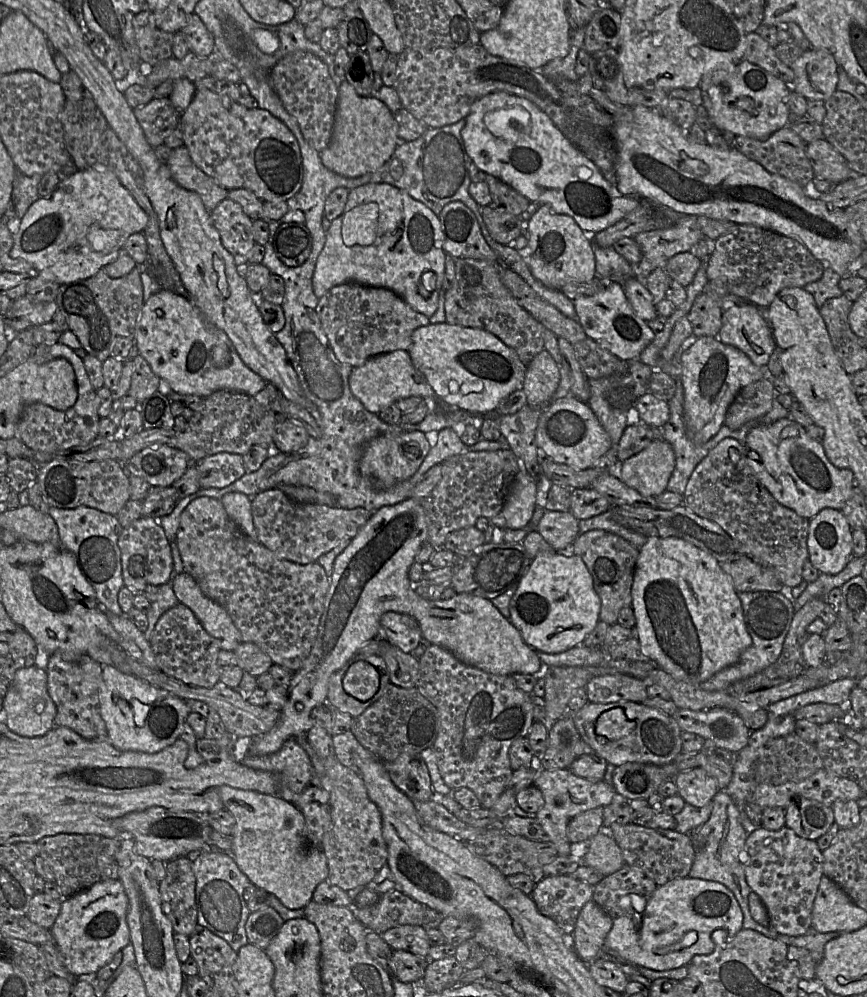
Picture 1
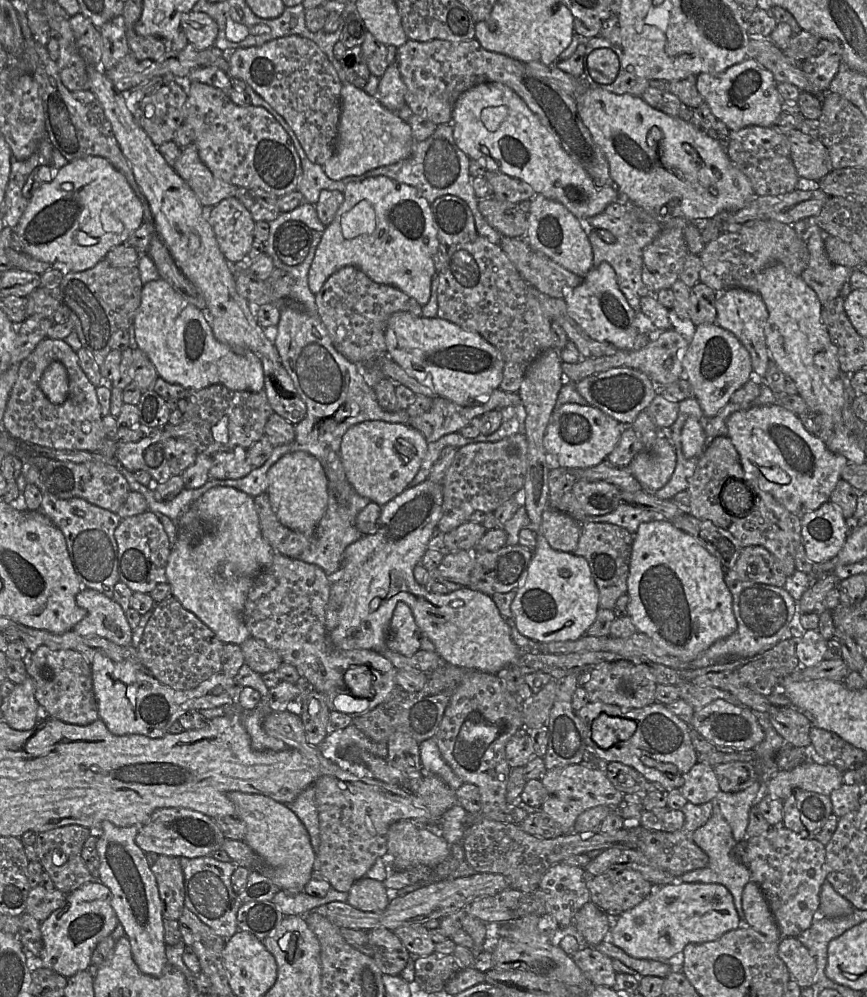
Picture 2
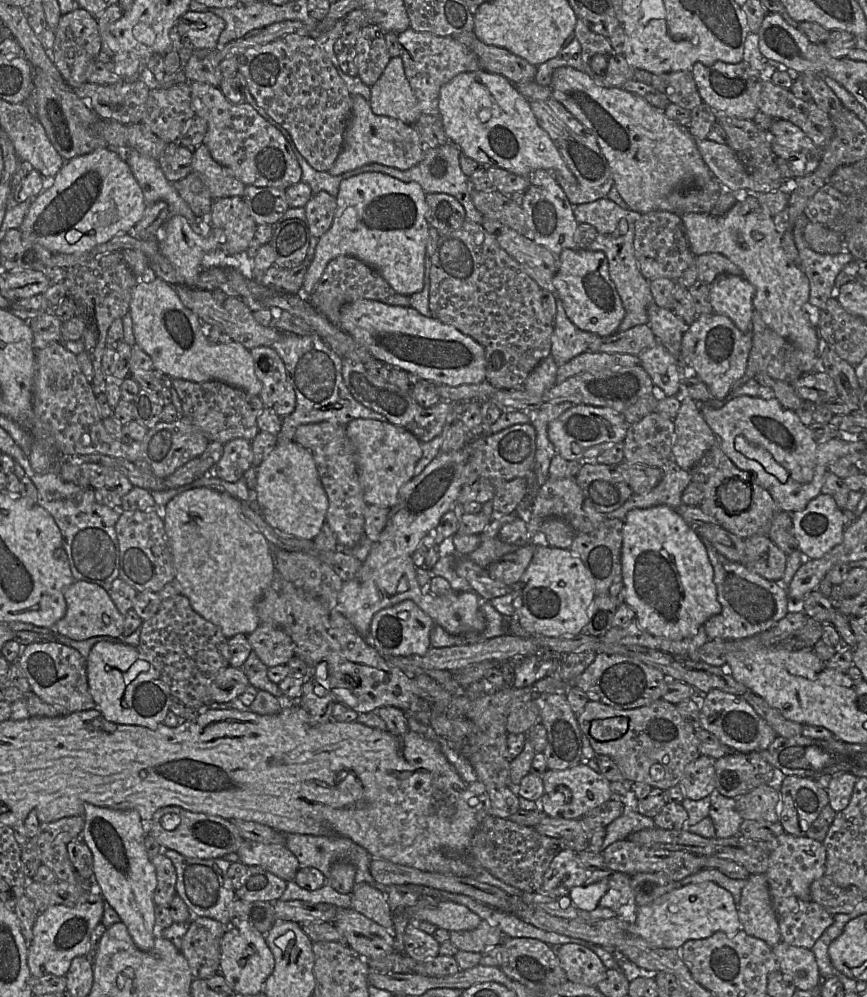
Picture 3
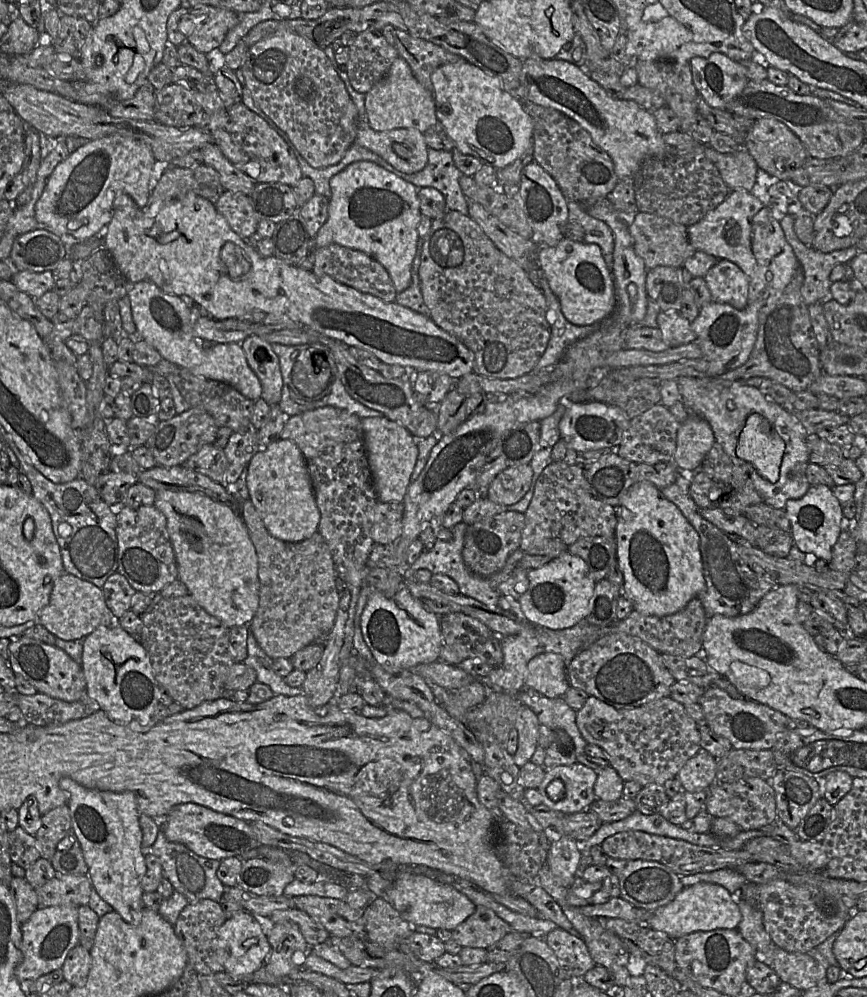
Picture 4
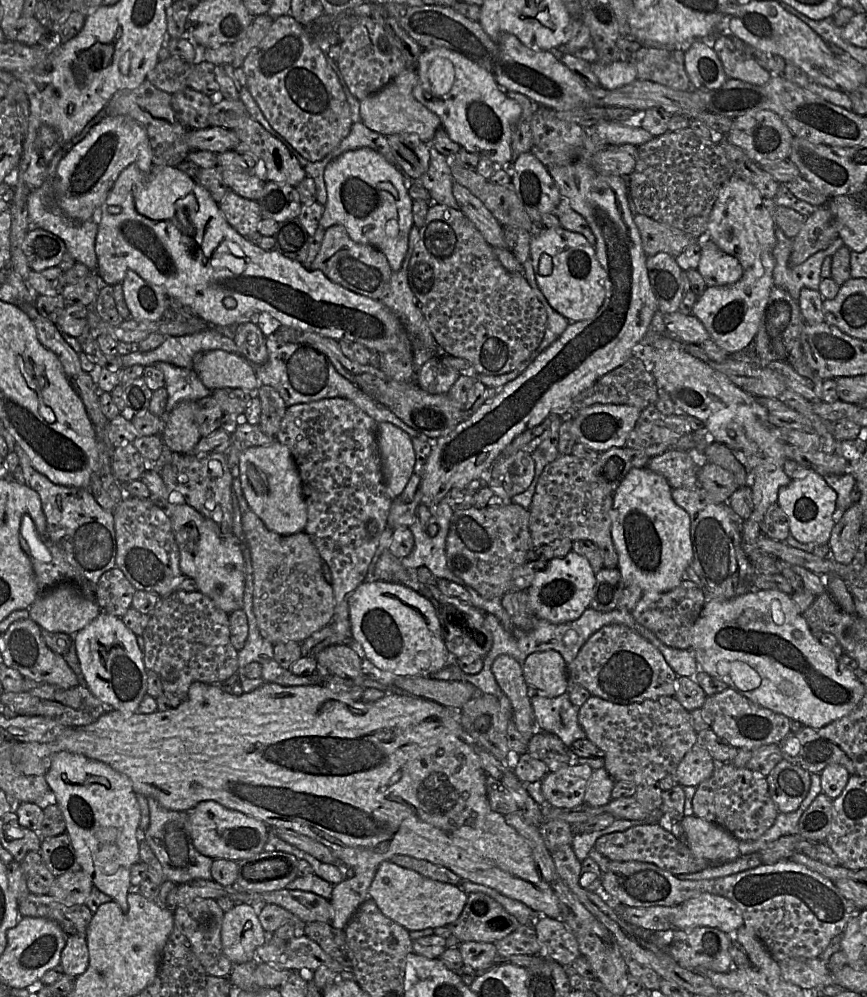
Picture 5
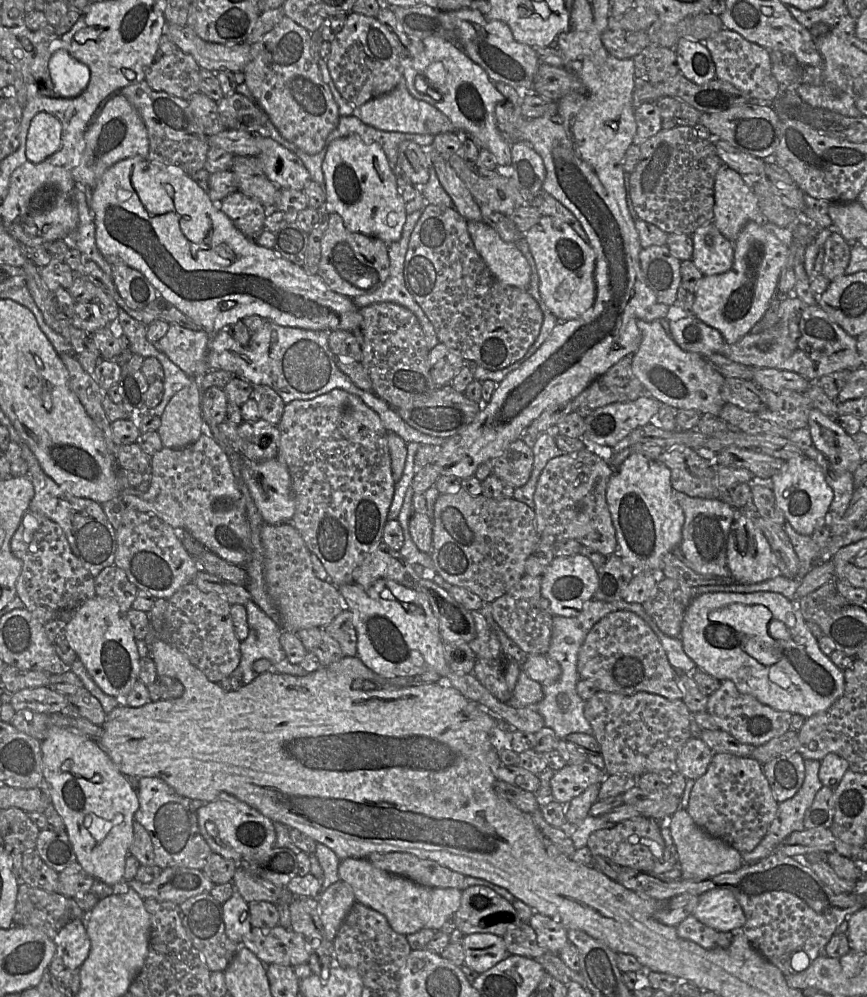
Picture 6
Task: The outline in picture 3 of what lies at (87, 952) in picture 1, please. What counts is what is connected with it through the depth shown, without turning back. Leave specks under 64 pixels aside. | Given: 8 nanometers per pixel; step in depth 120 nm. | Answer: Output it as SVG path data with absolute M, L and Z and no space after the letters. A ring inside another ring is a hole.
M83 894L71 905L55 905L37 916L33 926L33 940L28 948L28 967L32 978L52 974L65 976L71 961L85 956L95 927L101 923L104 911L102 894Z

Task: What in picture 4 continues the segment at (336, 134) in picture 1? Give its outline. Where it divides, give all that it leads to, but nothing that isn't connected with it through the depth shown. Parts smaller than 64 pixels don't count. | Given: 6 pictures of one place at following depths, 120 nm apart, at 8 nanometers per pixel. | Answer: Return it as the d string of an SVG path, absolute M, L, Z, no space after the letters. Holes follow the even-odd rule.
M366 120L360 121L354 143L369 149L407 174L419 172L428 161L424 133L413 128L376 131Z

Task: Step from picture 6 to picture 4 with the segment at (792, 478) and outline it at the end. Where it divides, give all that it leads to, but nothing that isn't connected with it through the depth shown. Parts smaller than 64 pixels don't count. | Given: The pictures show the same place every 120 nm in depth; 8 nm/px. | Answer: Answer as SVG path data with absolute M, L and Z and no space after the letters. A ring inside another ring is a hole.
M812 485L800 499L790 499L784 508L791 524L791 535L794 544L803 553L813 553L817 558L830 562L833 548L848 521L843 514L843 507L833 491L825 485Z

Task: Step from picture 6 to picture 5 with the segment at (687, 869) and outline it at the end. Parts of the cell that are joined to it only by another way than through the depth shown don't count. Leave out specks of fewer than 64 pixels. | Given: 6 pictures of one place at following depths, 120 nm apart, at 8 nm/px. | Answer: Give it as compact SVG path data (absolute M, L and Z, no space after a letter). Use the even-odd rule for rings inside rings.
M695 815L679 821L692 854L711 864L723 864L740 856L739 840L723 827Z

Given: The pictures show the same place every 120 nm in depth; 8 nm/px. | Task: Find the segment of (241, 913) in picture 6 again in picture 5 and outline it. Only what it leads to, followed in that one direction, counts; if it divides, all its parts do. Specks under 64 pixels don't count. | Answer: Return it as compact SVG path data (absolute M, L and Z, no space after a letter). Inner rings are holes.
M247 903L235 904L224 913L222 922L224 954L233 965L254 960L256 949L265 942L264 931L258 918L258 908Z

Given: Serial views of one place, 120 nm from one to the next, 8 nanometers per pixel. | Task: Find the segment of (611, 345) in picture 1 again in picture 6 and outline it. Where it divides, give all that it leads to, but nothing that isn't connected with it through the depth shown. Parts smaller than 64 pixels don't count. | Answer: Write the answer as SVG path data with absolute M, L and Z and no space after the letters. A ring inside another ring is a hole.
M542 215L539 222L525 234L529 250L536 264L541 298L559 321L579 318L594 304L595 252L567 223Z

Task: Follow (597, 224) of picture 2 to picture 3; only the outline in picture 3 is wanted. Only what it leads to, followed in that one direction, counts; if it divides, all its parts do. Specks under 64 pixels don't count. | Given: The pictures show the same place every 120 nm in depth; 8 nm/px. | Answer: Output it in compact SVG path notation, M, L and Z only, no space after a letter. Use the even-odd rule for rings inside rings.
M608 198L575 205L573 214L578 223L590 224L597 231L597 236L587 250L602 251L607 257L610 278L625 310L617 331L625 331L637 325L647 324L649 321L647 309L654 301L649 286L650 281L644 278L639 270L633 246L636 224L642 214L623 209Z

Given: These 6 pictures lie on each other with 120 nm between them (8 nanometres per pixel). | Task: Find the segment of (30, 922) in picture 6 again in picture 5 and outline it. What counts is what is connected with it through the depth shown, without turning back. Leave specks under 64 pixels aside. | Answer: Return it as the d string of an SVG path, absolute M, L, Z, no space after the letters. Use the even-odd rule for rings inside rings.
M30 893L18 901L21 917L42 917L56 922L69 935L78 935L86 939L93 914L86 904L66 905L50 895Z

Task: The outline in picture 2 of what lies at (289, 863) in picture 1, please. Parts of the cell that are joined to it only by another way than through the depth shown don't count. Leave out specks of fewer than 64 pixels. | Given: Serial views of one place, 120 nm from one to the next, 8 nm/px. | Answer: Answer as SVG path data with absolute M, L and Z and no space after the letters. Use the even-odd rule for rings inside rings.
M238 791L228 793L236 809L236 817L246 825L244 841L259 859L256 868L281 890L290 893L304 891L314 871L315 851L310 836L298 816L288 807L268 796Z

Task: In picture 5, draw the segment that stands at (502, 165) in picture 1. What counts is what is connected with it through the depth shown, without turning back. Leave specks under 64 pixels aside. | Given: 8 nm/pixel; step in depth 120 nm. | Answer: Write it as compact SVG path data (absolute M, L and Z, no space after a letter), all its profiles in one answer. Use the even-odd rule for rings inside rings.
M444 47L423 49L416 72L418 84L413 89L413 96L439 116L441 127L452 141L495 164L512 162L512 133L521 107L506 95L504 87L499 87L492 72Z

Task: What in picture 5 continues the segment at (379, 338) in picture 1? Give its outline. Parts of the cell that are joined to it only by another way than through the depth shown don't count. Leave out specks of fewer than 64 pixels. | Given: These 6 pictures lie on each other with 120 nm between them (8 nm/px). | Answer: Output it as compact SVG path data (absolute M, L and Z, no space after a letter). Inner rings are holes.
M339 224L326 229L311 269L320 270L332 282L374 300L381 300L389 292L392 270L386 256L373 246L353 241Z

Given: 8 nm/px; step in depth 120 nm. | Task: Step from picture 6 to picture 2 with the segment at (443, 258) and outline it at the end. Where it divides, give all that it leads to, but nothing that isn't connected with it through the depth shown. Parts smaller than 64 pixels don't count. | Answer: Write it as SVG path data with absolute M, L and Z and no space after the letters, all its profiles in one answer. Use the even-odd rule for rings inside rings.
M478 236L475 240L465 243L449 246L444 265L438 273L438 290L437 290L437 317L457 324L463 329L476 332L481 335L487 342L492 344L501 354L503 359L503 376L498 389L504 392L518 392L522 383L523 376L529 365L545 350L552 348L551 321L542 311L538 300L533 296L533 286L529 285L520 275L515 265L510 261L499 245L490 242L483 236Z

